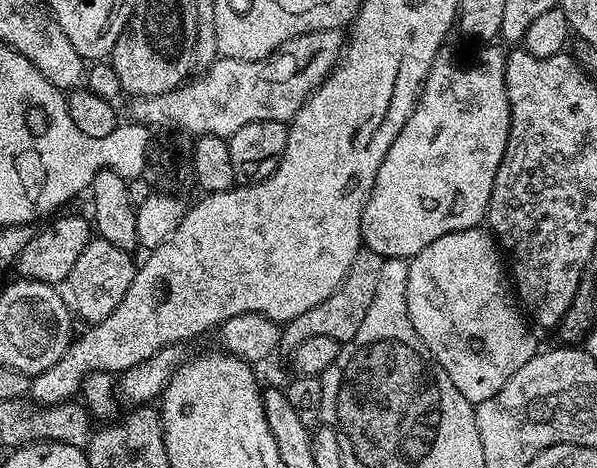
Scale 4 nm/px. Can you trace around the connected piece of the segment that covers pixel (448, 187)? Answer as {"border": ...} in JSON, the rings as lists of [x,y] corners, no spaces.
{"border":[[[494,47],[483,48],[486,50],[471,65],[465,65],[464,62],[457,61],[449,53],[449,48],[439,49],[426,75],[426,82],[424,82],[422,90],[418,94],[414,109],[408,115],[403,129],[396,135],[392,147],[388,147],[388,155],[384,155],[384,159],[380,163],[380,171],[376,175],[370,197],[366,200],[366,206],[362,212],[362,244],[365,248],[376,251],[376,255],[380,255],[383,259],[387,257],[405,257],[409,259],[420,251],[424,251],[424,247],[428,247],[428,243],[436,243],[436,239],[440,239],[440,235],[448,235],[465,229],[477,229],[485,222],[488,199],[492,195],[492,183],[496,179],[496,171],[500,167],[500,159],[504,155],[504,147],[508,141],[508,131],[510,130],[510,108],[508,107],[508,95],[504,83],[507,50],[505,48],[490,48]]]}

